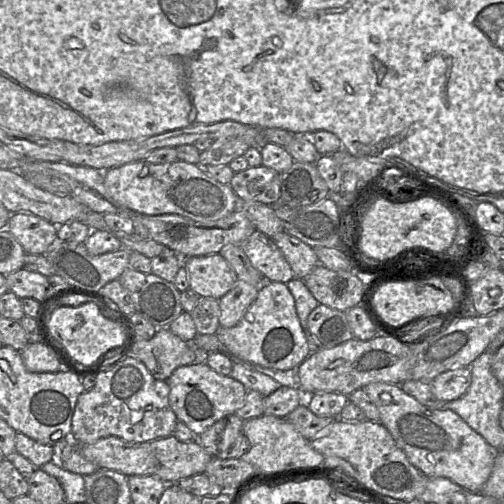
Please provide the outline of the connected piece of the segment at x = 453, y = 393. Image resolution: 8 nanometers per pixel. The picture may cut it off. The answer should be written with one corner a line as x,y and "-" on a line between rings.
469,367
452,368
439,374
430,382
435,398
445,402
460,398
467,392
470,384

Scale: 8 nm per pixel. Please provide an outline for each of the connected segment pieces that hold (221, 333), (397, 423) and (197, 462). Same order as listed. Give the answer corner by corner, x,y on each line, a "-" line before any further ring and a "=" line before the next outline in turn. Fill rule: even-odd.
263,282
259,286
255,301
240,322
234,327
220,327
216,335
238,358
283,372
295,372
310,354
305,333
297,316
294,297
287,284
282,282
=
374,382
362,388
380,412
380,423
386,427
409,462
428,478
444,477
471,492
481,492
488,480
497,452
457,413
452,410
431,409
406,394
400,384
=
174,435
171,436
167,436
167,437
163,437
163,438
159,438
159,439
155,439
152,441
147,441
147,442
128,442
125,441
119,437
116,436
109,436
106,438
102,438
99,439
98,441
92,443
92,444
79,444
80,445
80,452
82,453
82,455
90,462
92,462
93,464
95,464
97,466
97,469
110,469
110,470
114,470
117,472
120,472
122,474
124,474
125,476
133,476
133,475
138,475
138,476
152,476
152,477
158,477
161,480
163,480
166,483
177,483
179,480
193,476
195,474
201,474
204,473
206,470
206,467
209,463
209,461
212,458
212,455
210,452
208,452
197,440
197,438
195,438
192,441
189,442
181,442
179,441

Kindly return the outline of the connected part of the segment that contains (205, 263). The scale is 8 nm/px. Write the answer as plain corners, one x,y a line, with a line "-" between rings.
220,254
183,259
188,272
189,288
200,297
219,300
236,283
238,277

